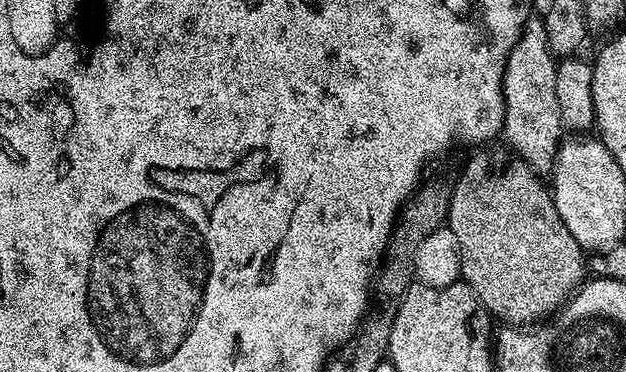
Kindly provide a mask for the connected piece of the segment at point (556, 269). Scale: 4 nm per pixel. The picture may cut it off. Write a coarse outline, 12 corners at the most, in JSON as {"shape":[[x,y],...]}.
{"shape":[[483,153],[446,224],[492,318],[558,314],[589,269],[548,182]]}

